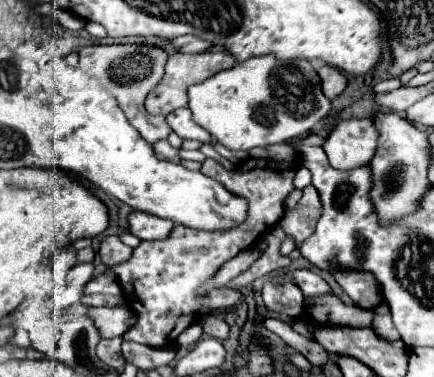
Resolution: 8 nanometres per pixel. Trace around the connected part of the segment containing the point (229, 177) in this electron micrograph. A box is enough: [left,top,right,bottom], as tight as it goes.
[113,159,297,347]

